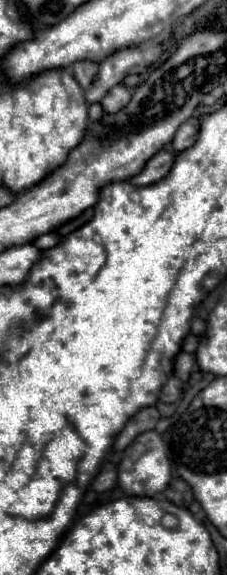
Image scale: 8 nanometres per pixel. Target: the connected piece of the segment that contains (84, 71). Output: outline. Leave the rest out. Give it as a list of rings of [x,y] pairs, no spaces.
[[[77,61],[77,63],[71,65],[71,69],[73,69],[75,79],[81,83],[81,87],[87,89],[87,87],[93,83],[99,65],[97,65],[95,61]]]

